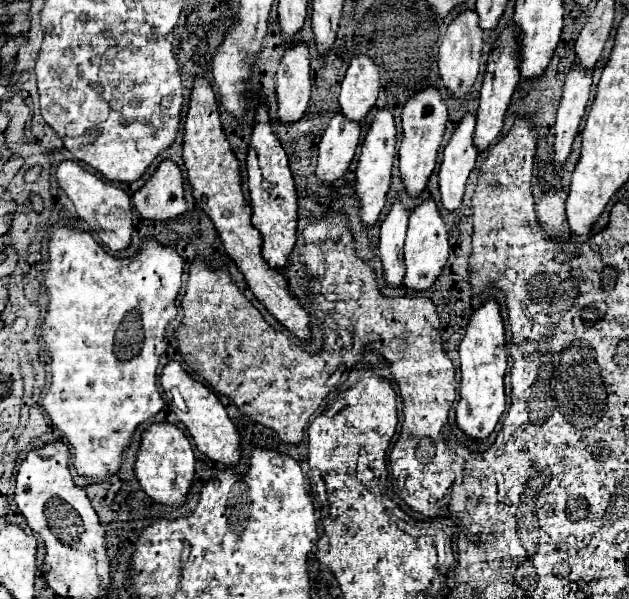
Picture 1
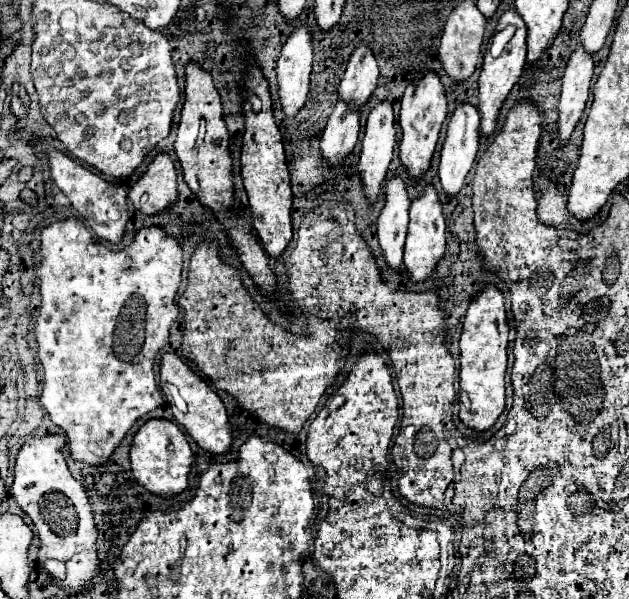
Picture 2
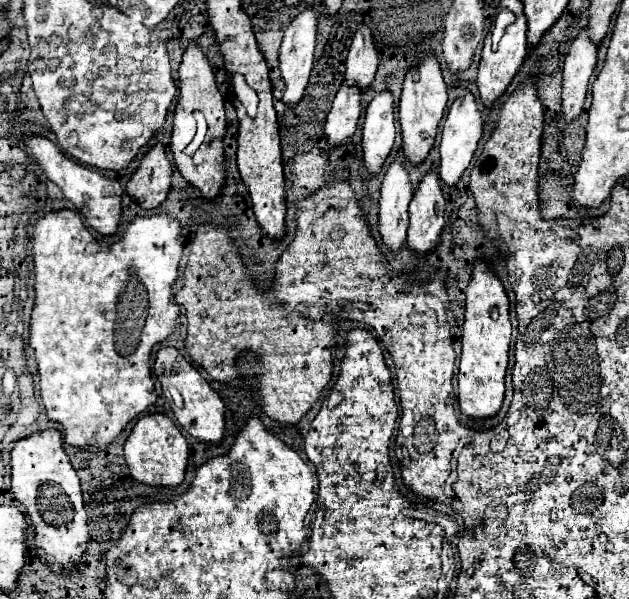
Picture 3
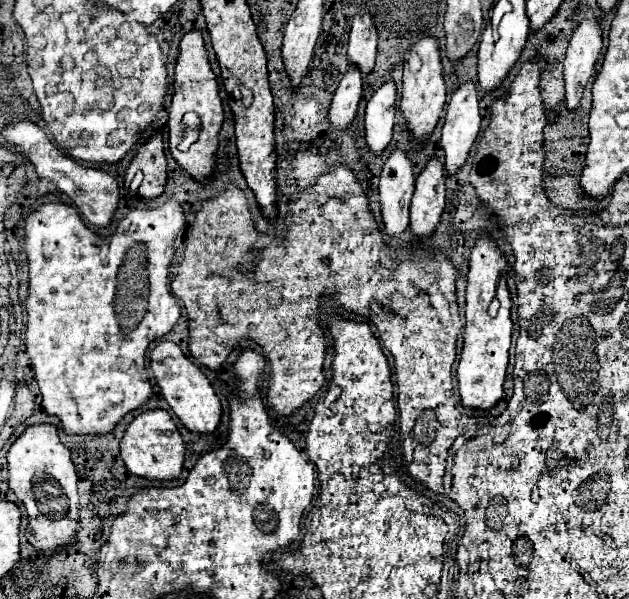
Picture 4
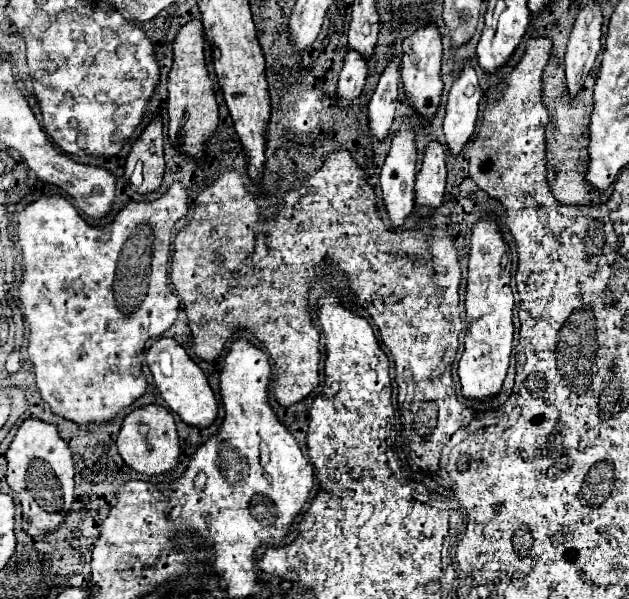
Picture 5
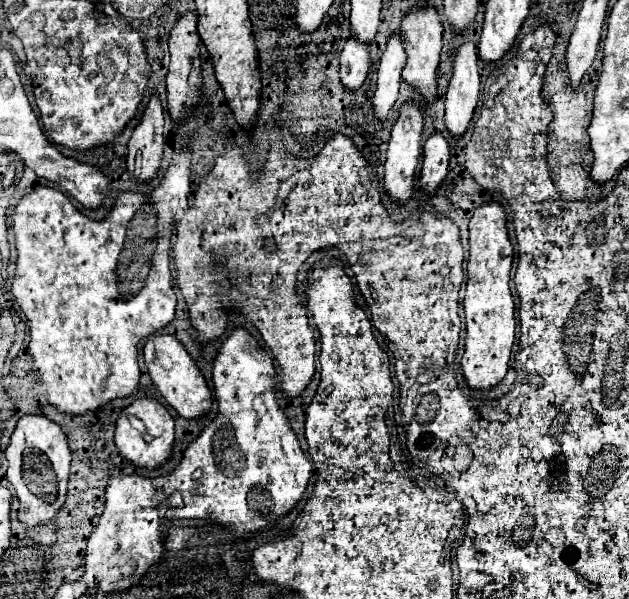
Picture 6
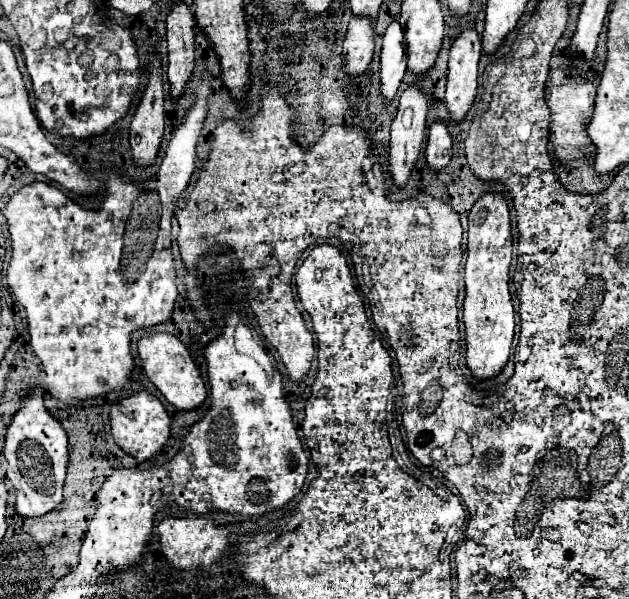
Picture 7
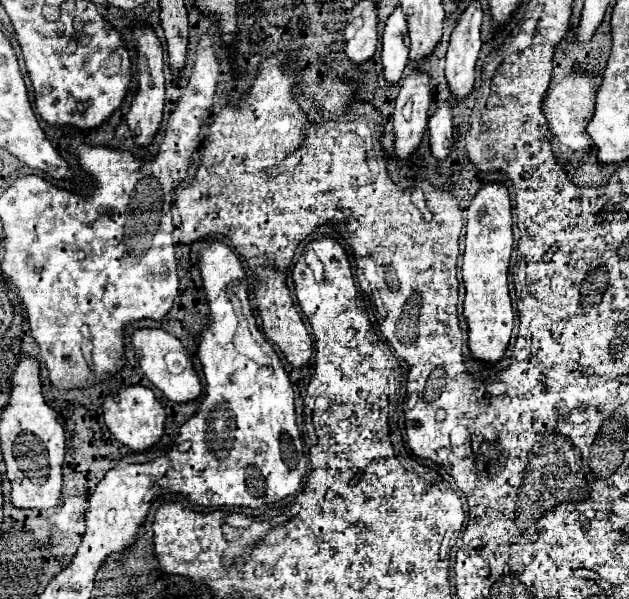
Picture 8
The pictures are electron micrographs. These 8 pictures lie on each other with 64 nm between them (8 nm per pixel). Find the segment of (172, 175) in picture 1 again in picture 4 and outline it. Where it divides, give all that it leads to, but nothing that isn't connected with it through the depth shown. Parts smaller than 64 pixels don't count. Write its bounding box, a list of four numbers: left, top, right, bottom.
[126,134,168,200]

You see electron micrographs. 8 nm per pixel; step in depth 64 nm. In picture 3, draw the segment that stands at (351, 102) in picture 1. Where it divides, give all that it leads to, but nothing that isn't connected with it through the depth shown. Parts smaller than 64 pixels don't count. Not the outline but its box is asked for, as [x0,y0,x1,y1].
[344,26,378,90]

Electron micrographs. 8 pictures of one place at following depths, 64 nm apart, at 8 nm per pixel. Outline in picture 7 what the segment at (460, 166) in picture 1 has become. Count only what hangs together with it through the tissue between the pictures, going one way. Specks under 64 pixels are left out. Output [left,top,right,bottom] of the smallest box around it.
[446,26,482,124]

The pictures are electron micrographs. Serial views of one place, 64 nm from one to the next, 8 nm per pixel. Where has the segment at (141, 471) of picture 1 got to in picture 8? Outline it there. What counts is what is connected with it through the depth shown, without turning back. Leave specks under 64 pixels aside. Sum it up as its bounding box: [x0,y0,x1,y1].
[104,386,166,452]

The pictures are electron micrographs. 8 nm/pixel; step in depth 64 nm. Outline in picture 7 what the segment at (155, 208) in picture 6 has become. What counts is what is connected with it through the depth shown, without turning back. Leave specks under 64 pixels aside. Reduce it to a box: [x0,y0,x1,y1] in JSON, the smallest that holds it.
[2,74,210,406]

